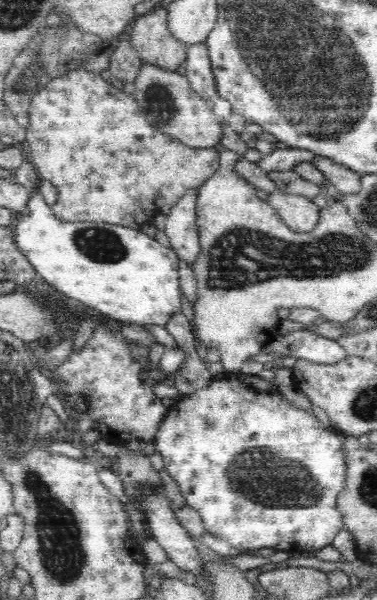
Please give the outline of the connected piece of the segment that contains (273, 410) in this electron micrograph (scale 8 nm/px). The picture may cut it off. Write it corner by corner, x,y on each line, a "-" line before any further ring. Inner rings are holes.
228,370
213,376
206,387
186,394
186,399
180,397
178,403
168,411
166,417
168,419
162,419
162,423
158,425
158,433
153,440
156,446
155,453
162,457
168,474
178,481
180,491
186,497
186,504
192,510
198,511
206,532
225,539
236,549
245,551
273,547
278,551
288,551
291,554
305,552
312,554
314,550
332,545
336,534
343,529
342,512
336,508
337,499
344,491
345,483
349,481
346,445
342,445
342,439
336,435
336,431
332,427
322,427
314,415
306,413
306,408
292,404
270,382
257,375
244,374
240,371
229,372

